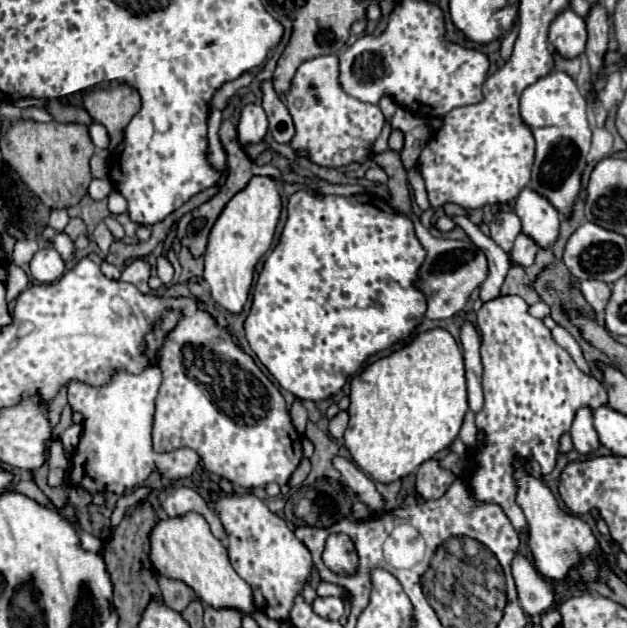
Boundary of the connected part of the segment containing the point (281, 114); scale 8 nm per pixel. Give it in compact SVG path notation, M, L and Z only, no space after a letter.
M269 80L261 82L261 106L269 120L269 130L277 142L291 142L293 138L293 120L285 108L285 104L275 94Z

